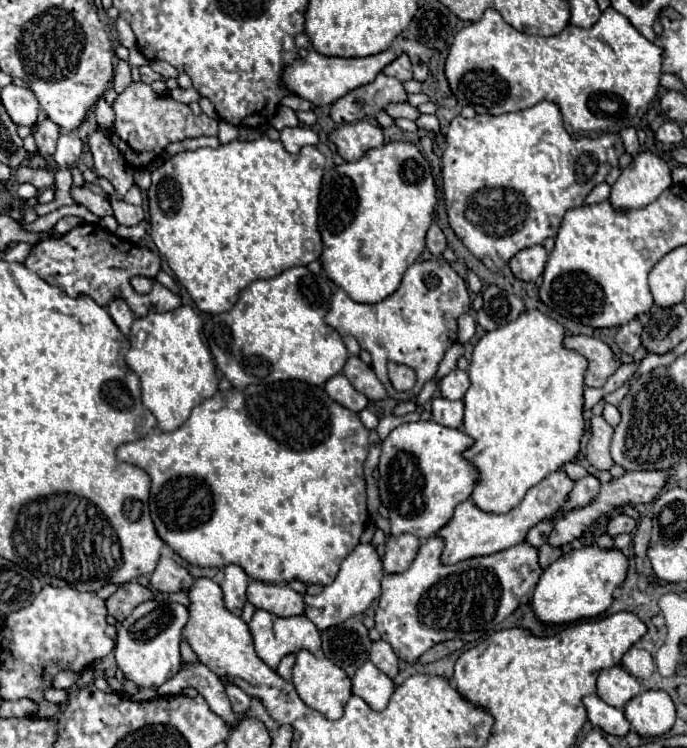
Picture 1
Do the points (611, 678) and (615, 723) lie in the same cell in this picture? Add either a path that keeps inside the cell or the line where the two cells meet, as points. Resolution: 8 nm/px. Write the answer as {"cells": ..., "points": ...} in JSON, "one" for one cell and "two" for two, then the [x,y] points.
{"cells":"two","points":[[596,693],[597,696],[599,696],[599,698],[601,698],[603,702],[609,704],[609,706],[624,709]]}

